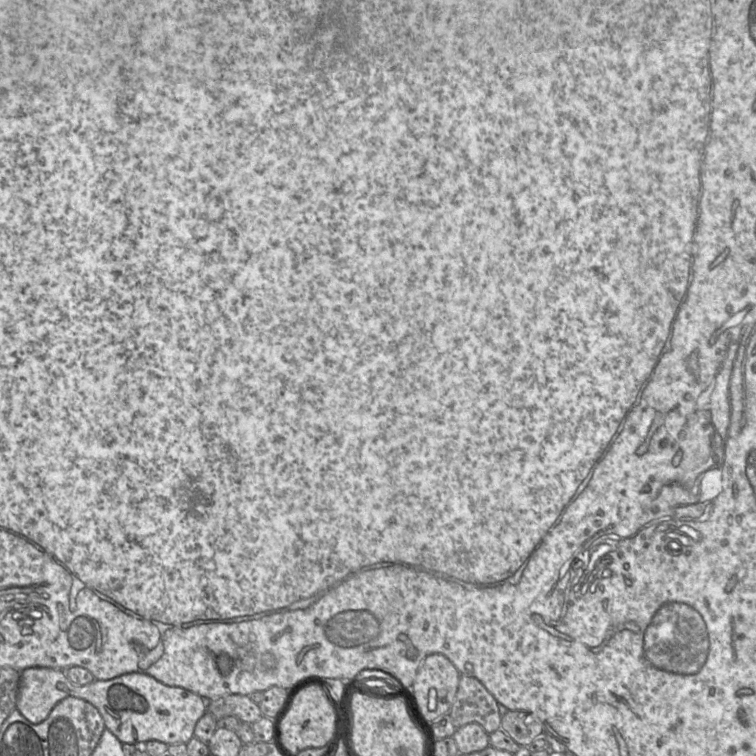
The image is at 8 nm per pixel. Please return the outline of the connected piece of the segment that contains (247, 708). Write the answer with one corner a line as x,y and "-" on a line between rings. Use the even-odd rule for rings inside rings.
224,695
207,700
207,712
218,722
228,716
235,716
247,723
254,723
262,717
258,704
247,695

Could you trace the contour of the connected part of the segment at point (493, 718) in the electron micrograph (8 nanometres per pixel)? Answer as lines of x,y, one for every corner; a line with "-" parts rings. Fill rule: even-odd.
460,674
455,699
449,710
457,728
478,723
490,734
501,729
502,707
475,677

